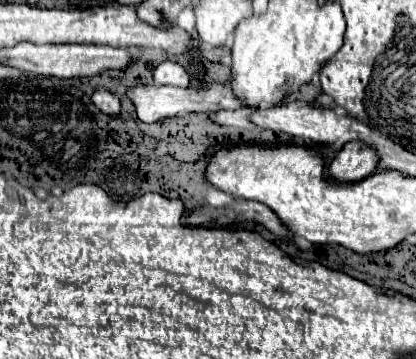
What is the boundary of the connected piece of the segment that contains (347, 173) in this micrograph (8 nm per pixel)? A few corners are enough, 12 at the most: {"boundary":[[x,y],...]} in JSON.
{"boundary":[[363,141],[347,143],[329,165],[339,183],[369,177],[377,151]]}

